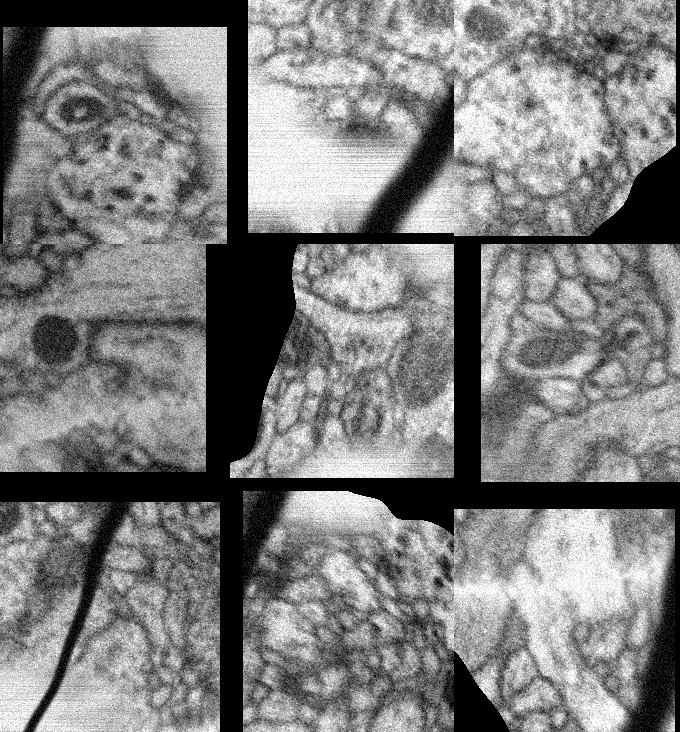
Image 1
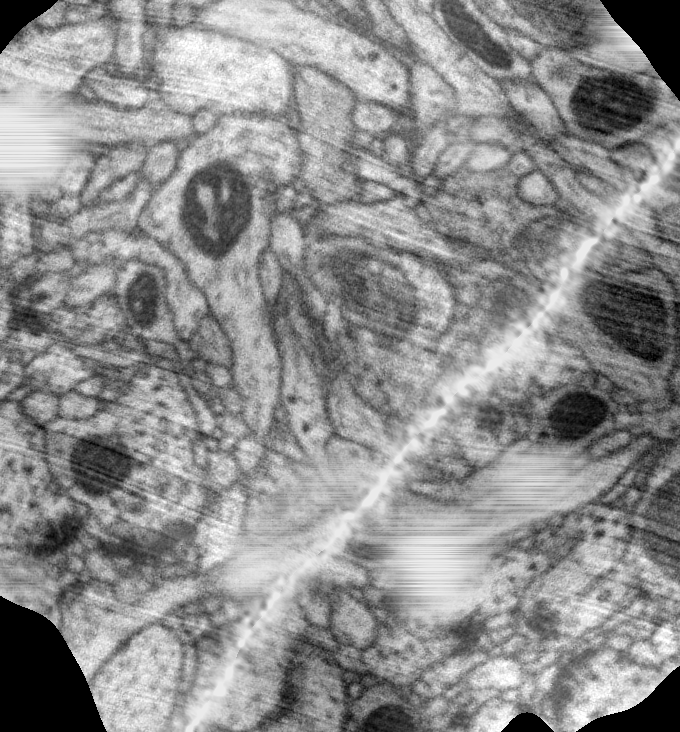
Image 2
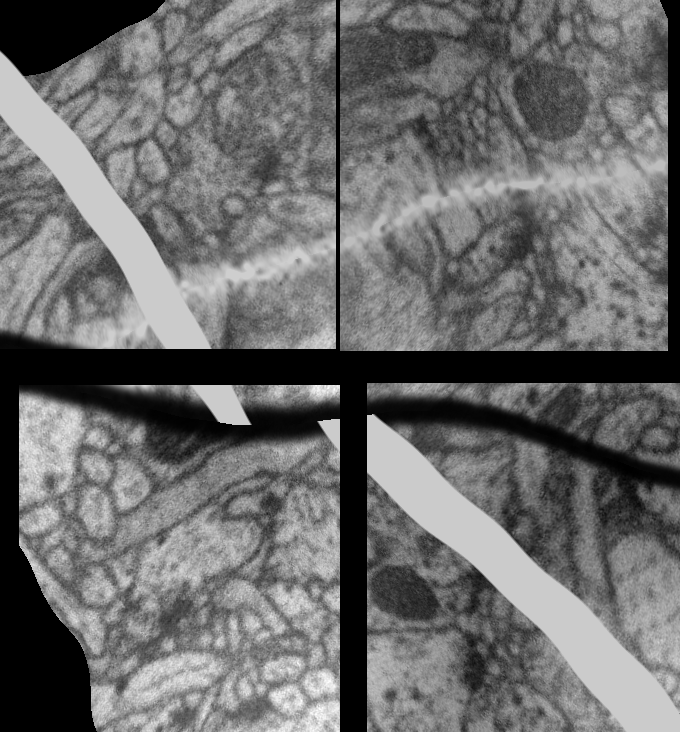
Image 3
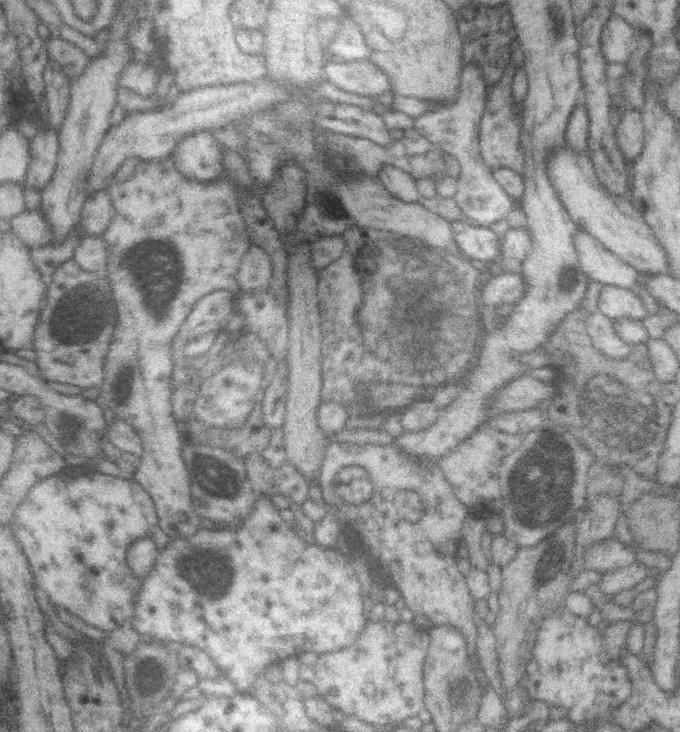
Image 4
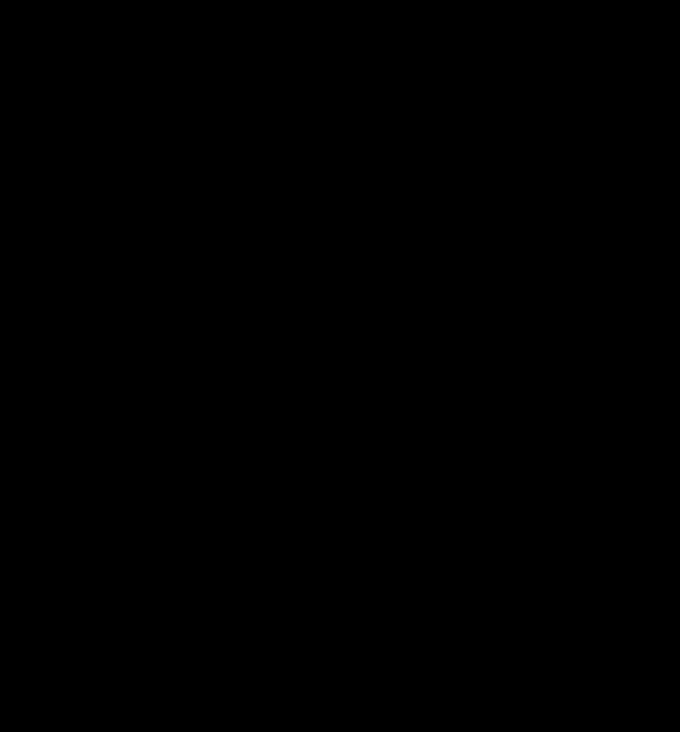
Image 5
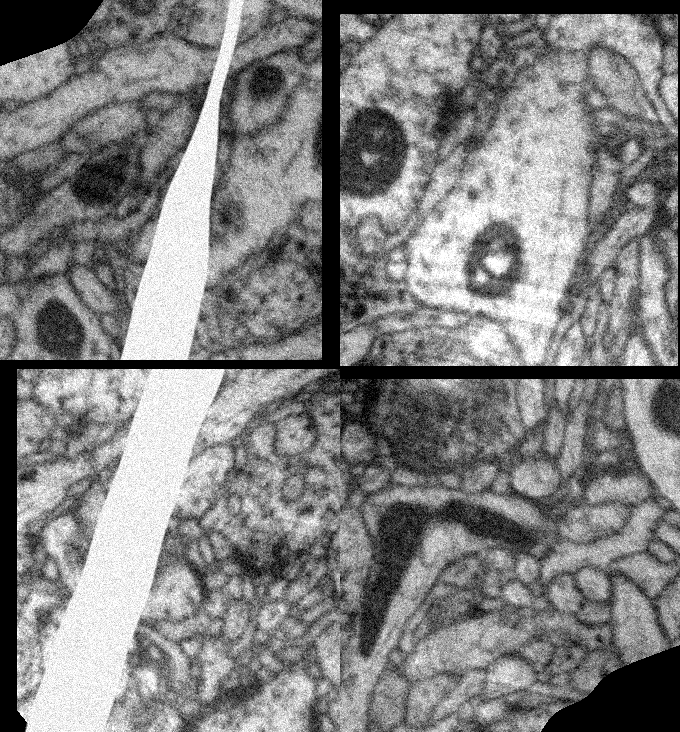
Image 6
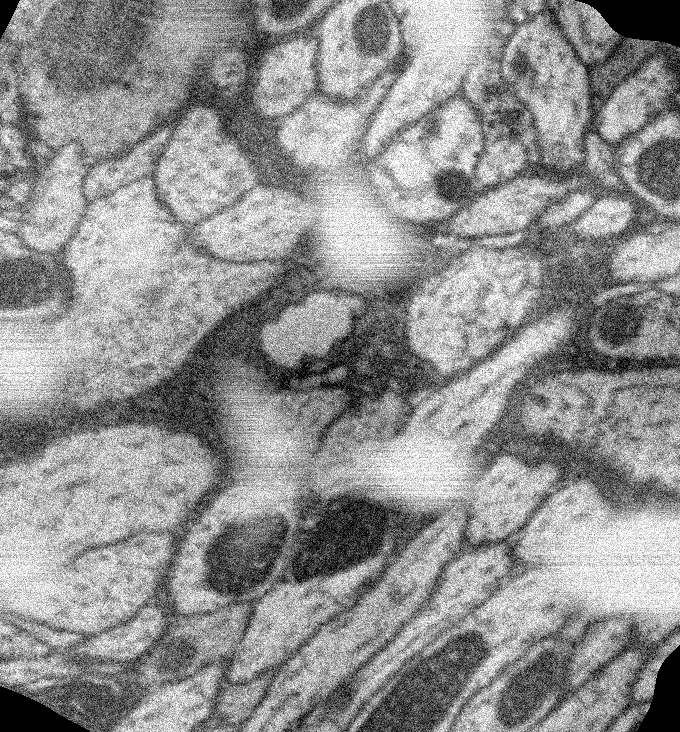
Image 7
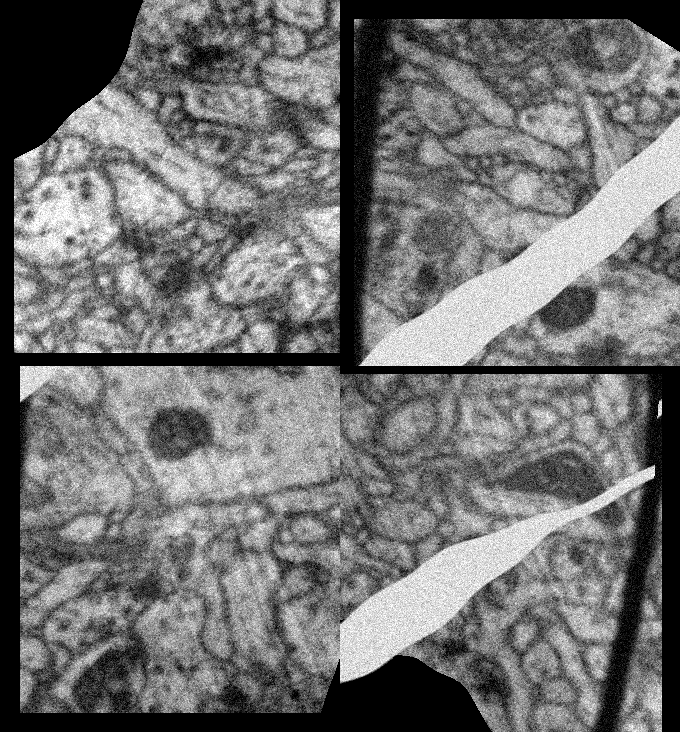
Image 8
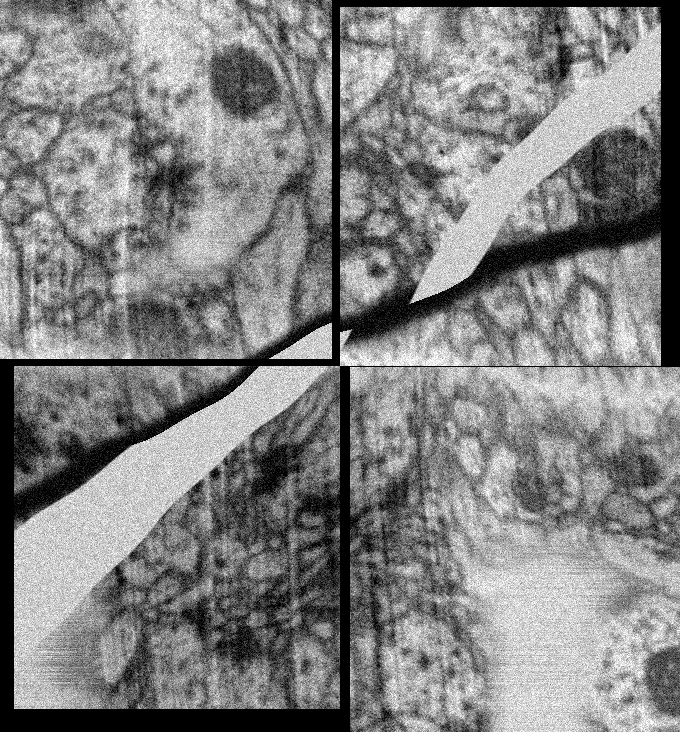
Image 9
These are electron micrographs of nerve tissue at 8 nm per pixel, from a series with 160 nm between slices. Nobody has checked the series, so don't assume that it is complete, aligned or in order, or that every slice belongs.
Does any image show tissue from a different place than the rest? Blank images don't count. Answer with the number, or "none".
7

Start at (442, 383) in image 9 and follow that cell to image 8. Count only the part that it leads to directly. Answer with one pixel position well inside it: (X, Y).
(611, 392)

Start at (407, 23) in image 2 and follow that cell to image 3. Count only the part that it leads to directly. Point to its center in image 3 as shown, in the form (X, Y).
(140, 117)

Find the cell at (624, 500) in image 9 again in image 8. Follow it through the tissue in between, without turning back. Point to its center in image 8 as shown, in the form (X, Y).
(404, 523)

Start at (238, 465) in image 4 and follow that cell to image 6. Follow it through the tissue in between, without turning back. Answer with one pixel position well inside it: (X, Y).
(93, 294)

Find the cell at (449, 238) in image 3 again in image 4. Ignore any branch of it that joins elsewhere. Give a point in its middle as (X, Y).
(539, 1)

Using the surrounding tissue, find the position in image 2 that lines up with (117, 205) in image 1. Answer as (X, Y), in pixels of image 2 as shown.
(36, 305)

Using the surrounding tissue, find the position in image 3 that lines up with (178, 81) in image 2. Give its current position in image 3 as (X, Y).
(52, 469)

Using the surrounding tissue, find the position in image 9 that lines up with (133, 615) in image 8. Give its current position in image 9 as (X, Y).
(452, 144)

